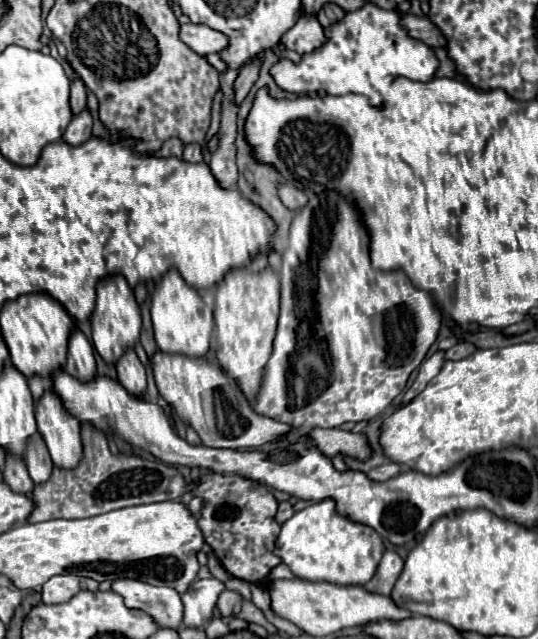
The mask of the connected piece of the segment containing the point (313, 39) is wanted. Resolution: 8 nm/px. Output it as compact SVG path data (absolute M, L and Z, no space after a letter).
M299 17L297 23L281 37L281 43L299 55L305 55L323 47L327 43L327 37L325 29L315 17Z

